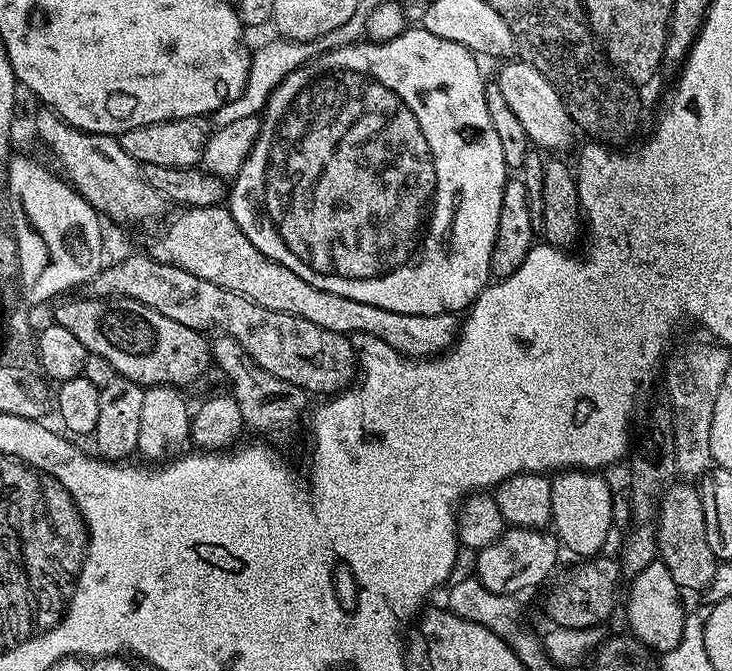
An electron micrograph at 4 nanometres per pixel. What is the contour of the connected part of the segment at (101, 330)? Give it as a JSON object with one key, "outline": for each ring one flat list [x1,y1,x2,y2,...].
{"outline":[[81,296,81,300,61,299,54,323,66,326,88,352,106,358,117,376,125,376,142,386,185,386,198,379,210,364,210,340,205,333,182,326,182,322,174,322,166,314,158,314,158,310,150,310,150,306,125,296]]}

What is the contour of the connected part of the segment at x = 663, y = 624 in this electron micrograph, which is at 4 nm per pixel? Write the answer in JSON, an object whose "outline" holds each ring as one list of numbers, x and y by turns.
{"outline":[[657,558,631,581,626,608,629,631,654,652,663,654,676,649,679,639,682,638,686,610,682,608,680,600,682,594,674,578,671,577,670,570]]}

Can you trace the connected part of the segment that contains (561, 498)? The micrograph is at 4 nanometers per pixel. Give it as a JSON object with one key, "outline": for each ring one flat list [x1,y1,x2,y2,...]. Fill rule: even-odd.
{"outline":[[567,469,551,479,553,529,563,547,580,555,580,558,592,558,601,553,614,526,614,490,601,476,601,473,594,470]]}

